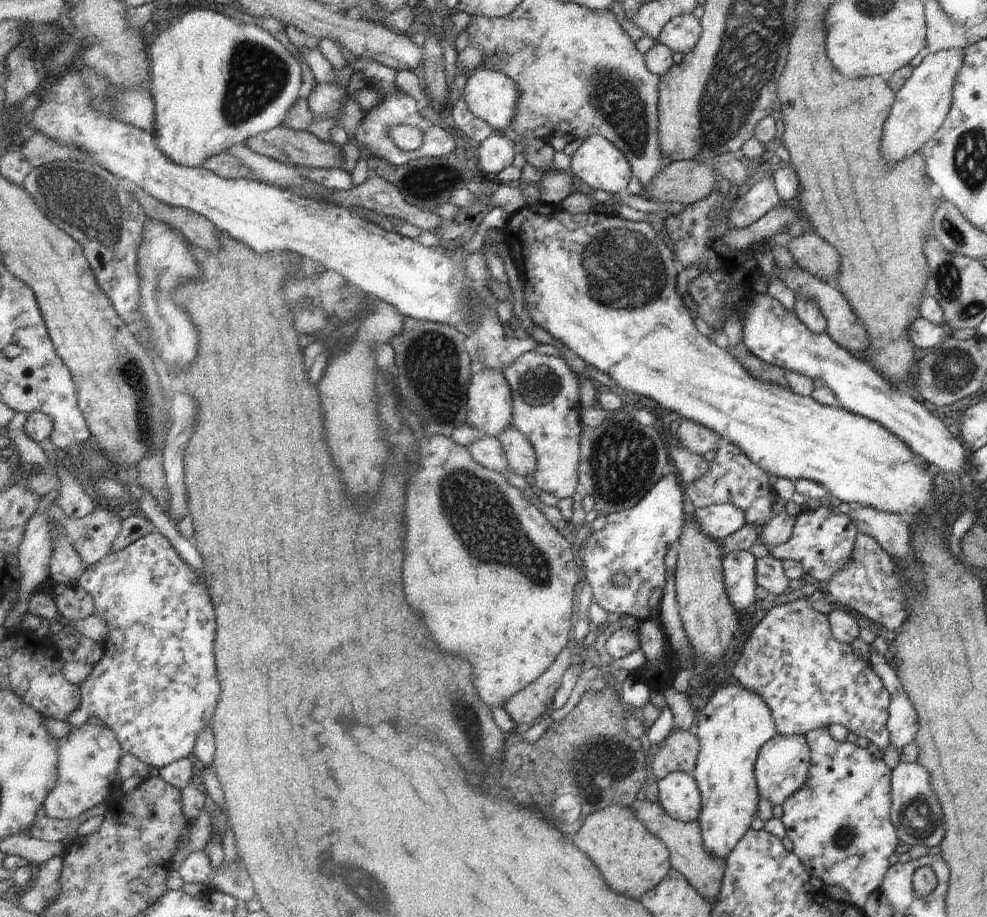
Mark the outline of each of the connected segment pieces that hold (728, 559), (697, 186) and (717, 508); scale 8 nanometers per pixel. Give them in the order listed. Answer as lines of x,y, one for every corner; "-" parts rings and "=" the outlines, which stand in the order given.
734,551
725,556
725,591
738,612
746,613
746,608
759,602
756,598
756,561
750,551
=
676,161
664,167
651,187
643,188
640,196
658,202
696,203
711,194
716,174
713,166
=
730,503
697,508
693,520
703,535
714,540
722,540
746,524
744,511

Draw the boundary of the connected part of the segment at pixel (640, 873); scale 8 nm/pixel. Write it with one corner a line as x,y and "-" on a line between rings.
612,805
590,815
576,836
576,846
594,858
616,892
634,898
654,890
674,870
669,845
637,817
633,808
624,805

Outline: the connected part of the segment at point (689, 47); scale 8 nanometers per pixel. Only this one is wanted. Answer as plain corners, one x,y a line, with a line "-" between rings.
690,15
677,16
659,36
659,42
669,46
674,52
682,52
687,55
697,46
701,36
701,23

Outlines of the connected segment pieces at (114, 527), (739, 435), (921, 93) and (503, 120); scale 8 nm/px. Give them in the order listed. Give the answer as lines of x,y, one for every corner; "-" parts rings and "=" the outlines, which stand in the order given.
56,501
50,505
50,514
65,526
64,532
68,532
75,549
84,557
88,567
114,552
115,540
124,526
124,520
118,513
100,504
92,514
81,519
73,519
56,504
=
528,205
514,216
510,216
504,229
507,236
506,243
510,247
512,259
516,264
520,279
525,282
524,306
527,305
526,308
536,325
544,328
556,339
563,342
566,347
577,353
587,364
609,374
616,381
618,387
621,386
624,390
631,390
632,392
653,398
662,407
672,410
683,419
690,419
706,425
714,432
717,432
725,442
734,443
736,446
739,446
740,450
755,465
758,465
762,470
770,474
770,486
773,486
777,477
788,478
788,480
792,481
806,478
806,480
814,480
814,482
830,490
831,496
835,496
841,502
857,503
860,506
872,507
878,511
899,514
908,519
912,518
914,514
918,514
920,510
924,510
926,506
934,504
932,502
932,486
934,486
933,480
936,470
922,459
919,459
902,439
894,436
894,433
891,433
876,421
854,414
849,410
842,409
841,407
827,407
816,402
811,396
803,397
797,395
789,387
782,388
777,384
762,382
750,376
740,366
740,363
732,358
728,350
722,350
722,348
718,347
709,338
706,329
700,325
700,322
686,308
684,296
682,296
677,286
681,272
681,265
677,264
677,255
664,242
662,230
658,232
648,221
635,222
598,211
575,215
562,207
554,205
541,205
540,207
=
946,49
925,54
922,62
912,69
910,78
895,92
892,112
882,132
882,158
886,164
900,162
918,153
942,126
951,107
954,77
963,61
963,49
=
484,67
469,76
463,98
478,118
502,132
511,130
521,93
513,78

